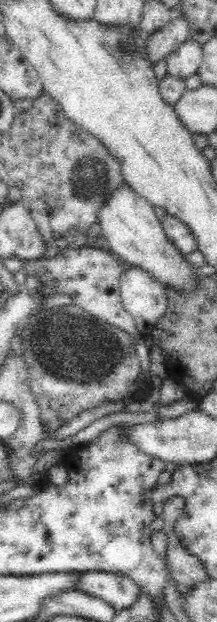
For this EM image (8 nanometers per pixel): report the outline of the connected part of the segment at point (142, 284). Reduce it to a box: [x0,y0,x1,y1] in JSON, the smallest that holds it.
[119,267,166,335]

